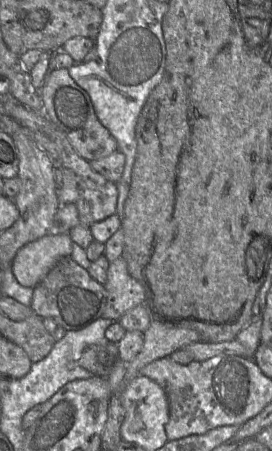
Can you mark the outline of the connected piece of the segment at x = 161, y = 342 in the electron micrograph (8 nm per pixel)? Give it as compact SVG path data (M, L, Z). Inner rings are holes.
M152 321L143 332L143 346L138 355L126 363L124 380L132 381L147 364L170 355L184 346L202 341L200 334L187 327Z

